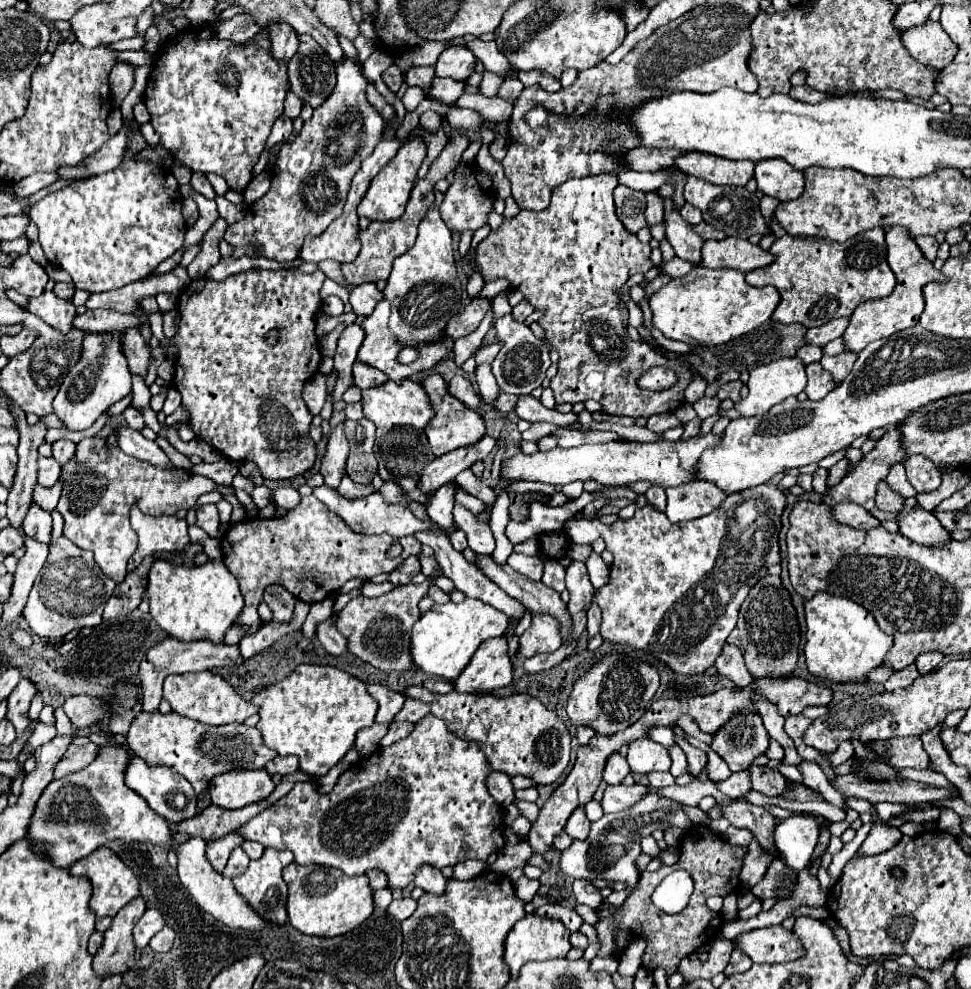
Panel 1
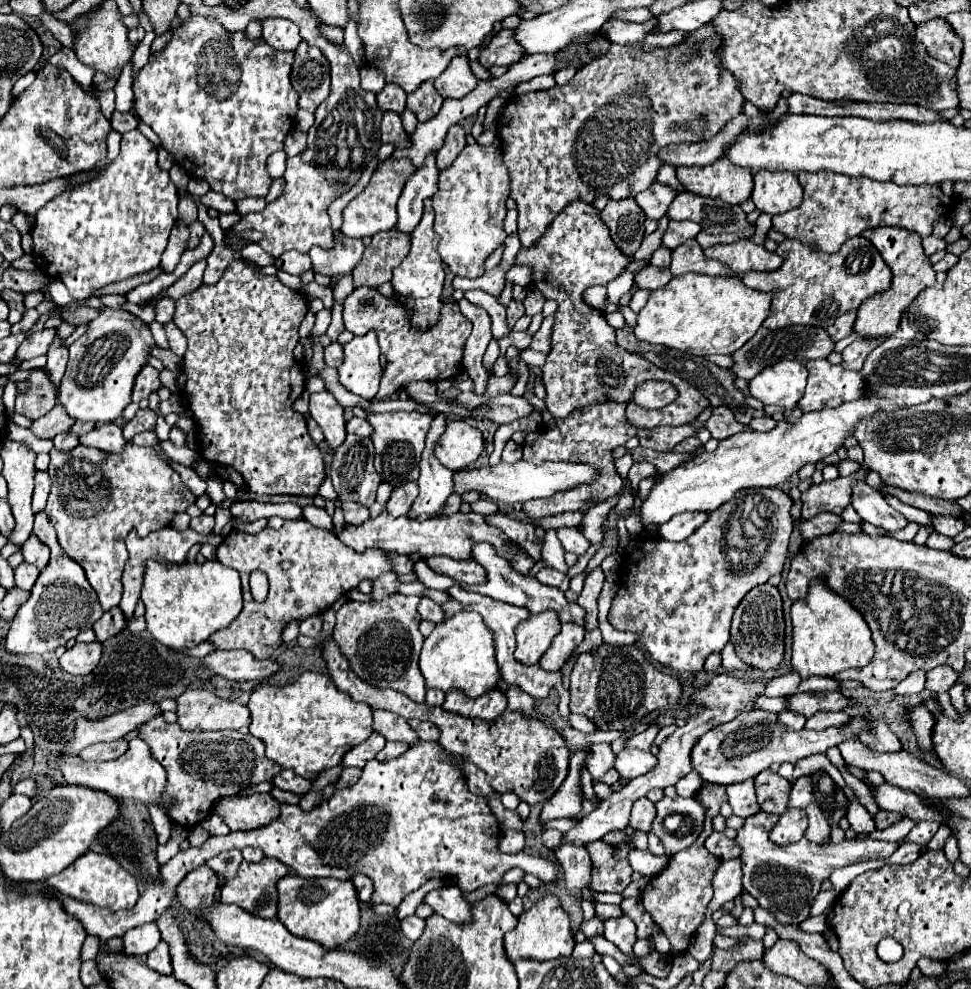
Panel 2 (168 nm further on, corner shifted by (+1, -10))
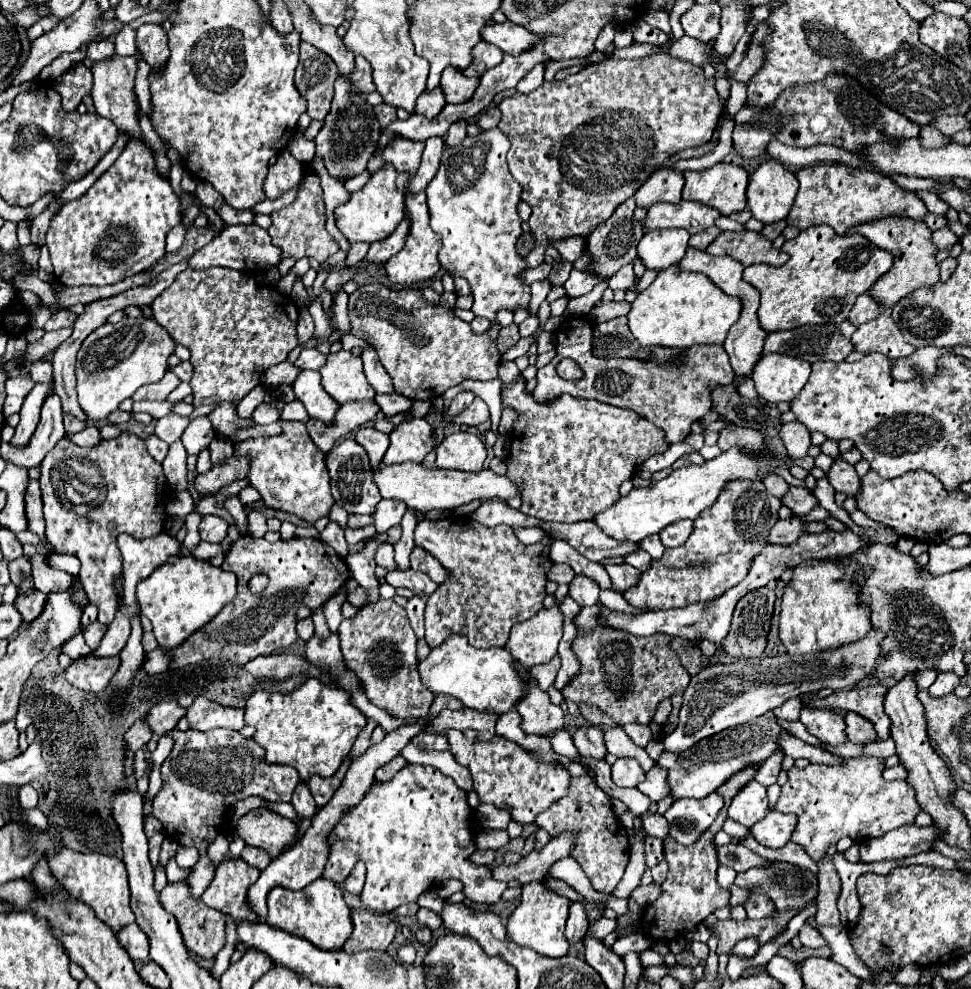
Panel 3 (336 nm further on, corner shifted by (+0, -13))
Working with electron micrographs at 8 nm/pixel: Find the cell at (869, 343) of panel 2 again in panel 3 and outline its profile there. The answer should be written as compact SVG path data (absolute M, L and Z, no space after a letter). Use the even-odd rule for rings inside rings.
M889 312L879 314L869 324L861 324L851 336L851 340L853 340L855 352L861 352L861 354L879 352L889 358L897 358L897 356L909 356L909 352L915 350L913 346L903 342L901 330L893 324L893 318Z

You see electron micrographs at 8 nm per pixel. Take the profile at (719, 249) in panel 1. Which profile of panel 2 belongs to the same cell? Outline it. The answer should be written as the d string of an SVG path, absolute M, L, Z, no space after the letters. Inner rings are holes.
M738 239L730 245L714 245L704 249L704 255L710 259L720 259L738 275L746 271L774 271L782 265L782 257L766 251L752 239Z

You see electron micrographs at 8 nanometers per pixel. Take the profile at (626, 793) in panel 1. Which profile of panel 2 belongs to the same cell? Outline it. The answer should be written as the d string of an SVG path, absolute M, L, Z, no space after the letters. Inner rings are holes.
M646 797L638 799L632 807L632 815L630 815L630 827L648 833L652 829L652 821L656 817L656 807L652 801L648 801Z

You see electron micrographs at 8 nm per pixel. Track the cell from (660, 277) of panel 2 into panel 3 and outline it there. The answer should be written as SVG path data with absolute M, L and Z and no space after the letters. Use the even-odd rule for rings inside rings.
M627 264L625 268L621 268L617 274L613 274L609 278L609 288L613 288L613 290L625 290L625 292L629 292L633 286L635 288L639 286L639 278L633 272L633 264Z

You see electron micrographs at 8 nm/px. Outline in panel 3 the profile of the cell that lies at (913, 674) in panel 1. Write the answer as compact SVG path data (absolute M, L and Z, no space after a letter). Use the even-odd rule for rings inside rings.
M929 670L929 672L917 672L917 674L915 674L917 688L919 688L919 690L927 690L927 688L935 682L935 676L937 676L937 672L933 672L933 670Z

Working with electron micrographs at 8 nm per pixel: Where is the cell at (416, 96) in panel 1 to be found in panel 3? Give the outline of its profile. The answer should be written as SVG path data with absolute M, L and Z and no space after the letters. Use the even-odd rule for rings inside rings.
M365 170L361 174L347 180L347 182L344 183L344 186L349 190L349 192L353 193L361 189L368 182L370 177L371 174Z

